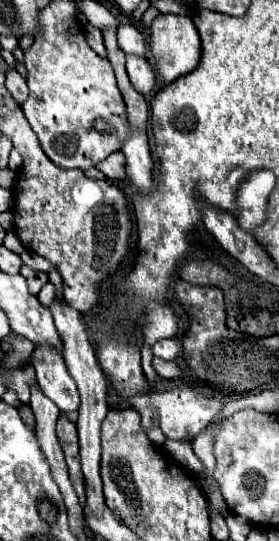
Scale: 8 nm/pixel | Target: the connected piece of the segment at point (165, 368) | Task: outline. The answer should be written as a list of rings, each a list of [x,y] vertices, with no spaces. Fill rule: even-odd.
[[[154,357],[152,365],[154,365],[156,373],[158,373],[162,379],[176,379],[176,377],[180,377],[180,373],[182,373],[182,367],[180,367],[176,361],[162,361],[162,359]]]

